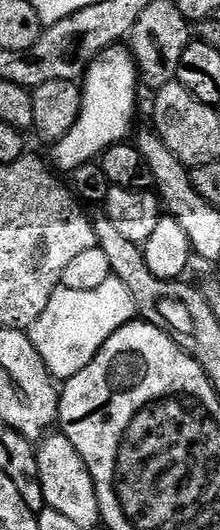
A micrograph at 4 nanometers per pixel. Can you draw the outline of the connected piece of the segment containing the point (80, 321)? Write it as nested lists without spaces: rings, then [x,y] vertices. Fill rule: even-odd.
[[[111,276],[98,290],[70,290],[59,287],[50,294],[46,310],[27,329],[34,350],[39,356],[39,363],[47,368],[49,377],[63,382],[74,378],[86,366],[90,366],[98,350],[122,326],[137,319],[136,303],[130,298],[130,290],[122,286],[117,276]]]

